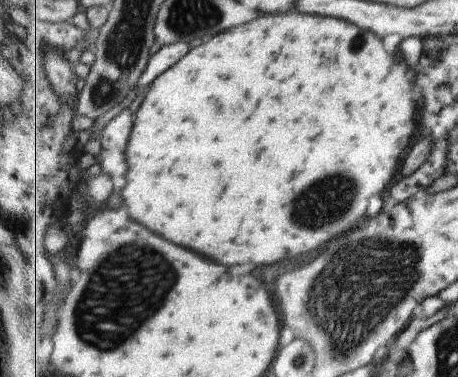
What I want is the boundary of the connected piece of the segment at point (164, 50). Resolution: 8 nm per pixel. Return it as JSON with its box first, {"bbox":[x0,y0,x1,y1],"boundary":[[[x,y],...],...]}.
{"bbox":[138,41,189,90],"boundary":[[[179,41],[161,48],[152,56],[144,75],[140,78],[138,88],[149,90],[151,85],[164,72],[173,68],[189,51],[189,43]]]}

